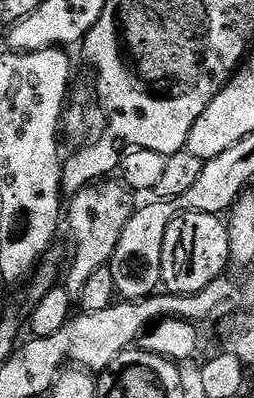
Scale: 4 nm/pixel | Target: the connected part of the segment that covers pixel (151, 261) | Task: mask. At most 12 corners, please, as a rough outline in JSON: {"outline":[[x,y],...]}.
{"outline":[[177,202],[134,209],[108,264],[130,302],[162,289]]}

